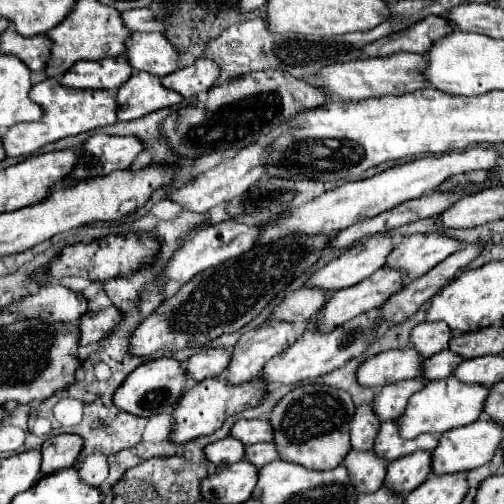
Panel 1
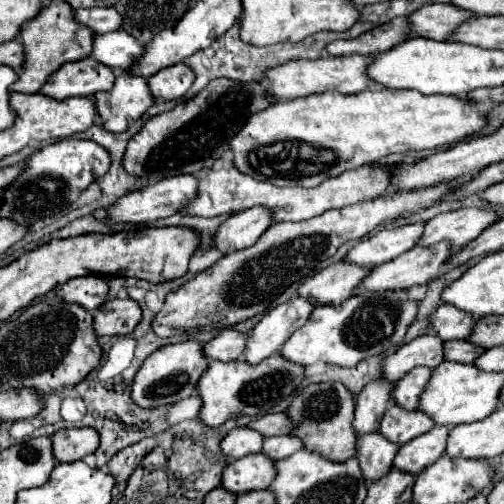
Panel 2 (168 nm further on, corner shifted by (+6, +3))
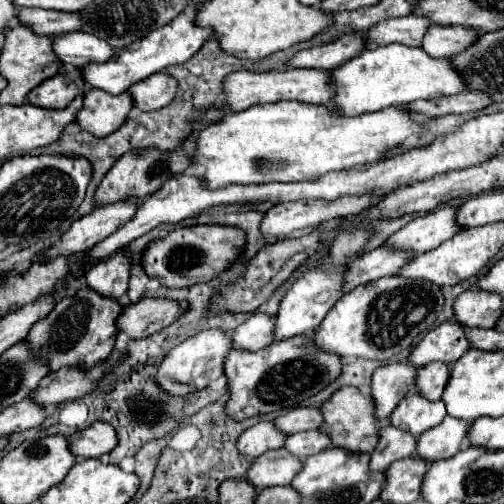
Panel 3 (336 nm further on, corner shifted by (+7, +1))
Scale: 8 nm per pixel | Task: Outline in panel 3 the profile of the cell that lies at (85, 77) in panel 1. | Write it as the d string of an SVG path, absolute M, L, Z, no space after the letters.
M72 68L64 74L56 74L42 84L38 84L30 94L30 102L42 108L66 108L78 94L84 96L88 92L88 84L80 80L80 68Z

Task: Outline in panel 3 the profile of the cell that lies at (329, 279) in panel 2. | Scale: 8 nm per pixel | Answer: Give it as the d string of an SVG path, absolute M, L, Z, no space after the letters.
M376 248L376 250L364 252L344 270L346 272L344 294L354 290L360 284L368 284L376 278L396 274L408 262L408 258L410 258L408 254L396 252L390 248Z

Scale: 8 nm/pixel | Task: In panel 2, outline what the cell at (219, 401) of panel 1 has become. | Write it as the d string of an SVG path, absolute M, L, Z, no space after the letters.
M279 352L265 358L259 364L249 364L243 360L235 360L235 362L213 360L213 362L209 362L209 368L201 376L199 386L197 386L199 396L203 400L199 418L207 426L221 426L229 418L267 414L283 398L297 392L301 388L303 378L305 378L305 366L289 362Z

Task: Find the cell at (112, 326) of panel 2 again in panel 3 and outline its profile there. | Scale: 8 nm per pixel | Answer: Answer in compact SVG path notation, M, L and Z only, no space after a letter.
M142 298L136 304L128 304L122 308L122 314L116 318L116 328L134 338L146 338L152 332L162 330L172 324L184 308L166 298Z

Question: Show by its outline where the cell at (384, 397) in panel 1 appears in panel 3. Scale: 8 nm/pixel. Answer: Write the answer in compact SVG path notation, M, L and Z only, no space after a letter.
M432 362L424 368L418 368L414 392L420 392L420 396L424 396L426 400L436 402L442 396L448 376L450 376L450 368L448 368L448 364L442 364L442 362Z

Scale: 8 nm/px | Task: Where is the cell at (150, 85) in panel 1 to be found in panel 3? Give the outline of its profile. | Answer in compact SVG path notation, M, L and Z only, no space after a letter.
M90 90L84 96L82 110L78 112L78 124L84 130L92 132L94 136L104 138L126 124L132 108L134 108L134 100L130 92L112 96L108 92Z

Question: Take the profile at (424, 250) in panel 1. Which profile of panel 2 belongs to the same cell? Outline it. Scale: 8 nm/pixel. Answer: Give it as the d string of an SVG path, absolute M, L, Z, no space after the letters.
M459 208L453 212L445 212L427 222L425 234L421 236L421 246L433 246L441 240L453 242L453 246L461 248L475 240L487 226L497 222L499 216L489 208Z

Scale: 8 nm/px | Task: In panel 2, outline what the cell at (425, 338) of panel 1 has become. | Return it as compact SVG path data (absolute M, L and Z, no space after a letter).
M441 304L431 316L431 328L441 336L443 342L453 338L469 338L477 318L469 312L455 308L453 304Z

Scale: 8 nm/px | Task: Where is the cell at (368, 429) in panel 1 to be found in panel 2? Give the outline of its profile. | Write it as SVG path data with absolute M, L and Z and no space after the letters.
M387 378L373 380L361 390L361 394L357 396L355 420L353 420L353 426L359 436L379 430L379 422L387 406L393 402L391 392L393 392L393 382L389 382Z

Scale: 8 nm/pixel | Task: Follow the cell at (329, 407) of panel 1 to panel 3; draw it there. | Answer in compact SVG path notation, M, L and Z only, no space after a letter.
M344 386L336 390L322 406L320 412L324 416L324 424L320 430L330 436L332 446L344 448L348 452L372 452L378 440L378 420L374 418L374 404L368 394L360 394L360 390L352 386Z

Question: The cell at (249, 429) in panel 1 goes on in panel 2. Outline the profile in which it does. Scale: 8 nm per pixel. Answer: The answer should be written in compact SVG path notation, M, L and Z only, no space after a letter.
M267 414L263 418L257 418L249 424L249 428L261 432L263 436L281 436L281 434L291 434L295 428L295 422L285 414Z

